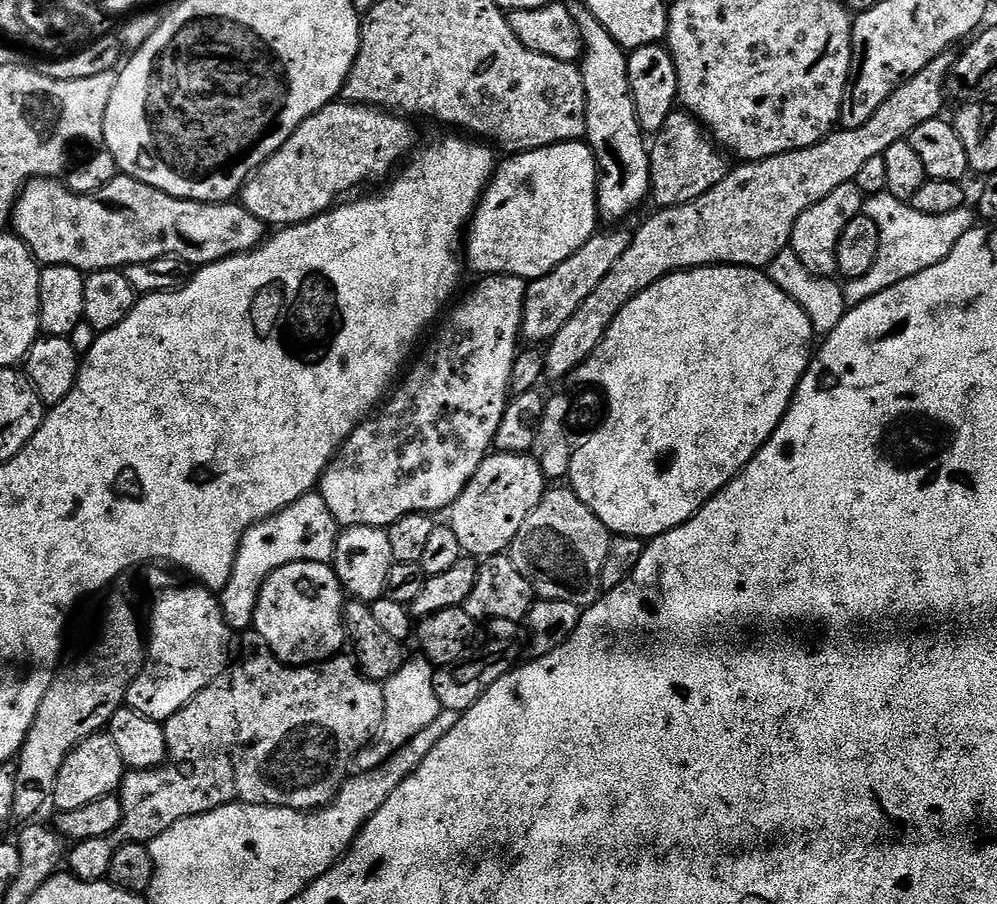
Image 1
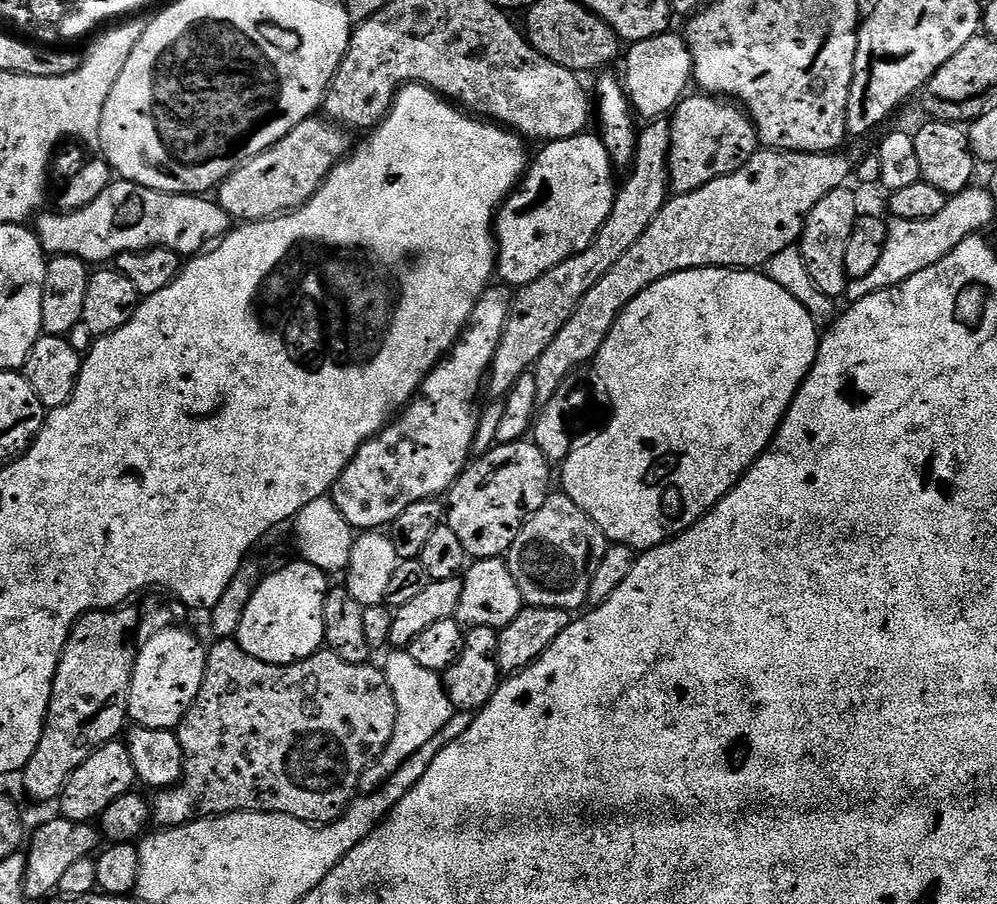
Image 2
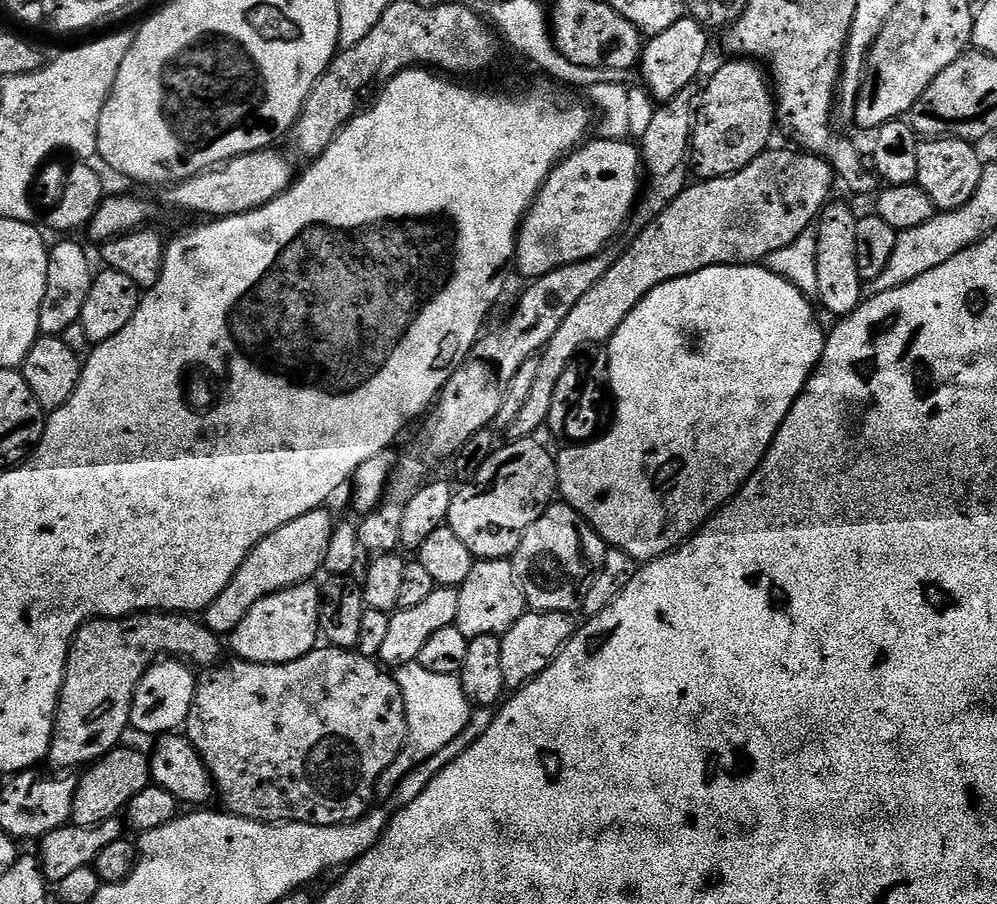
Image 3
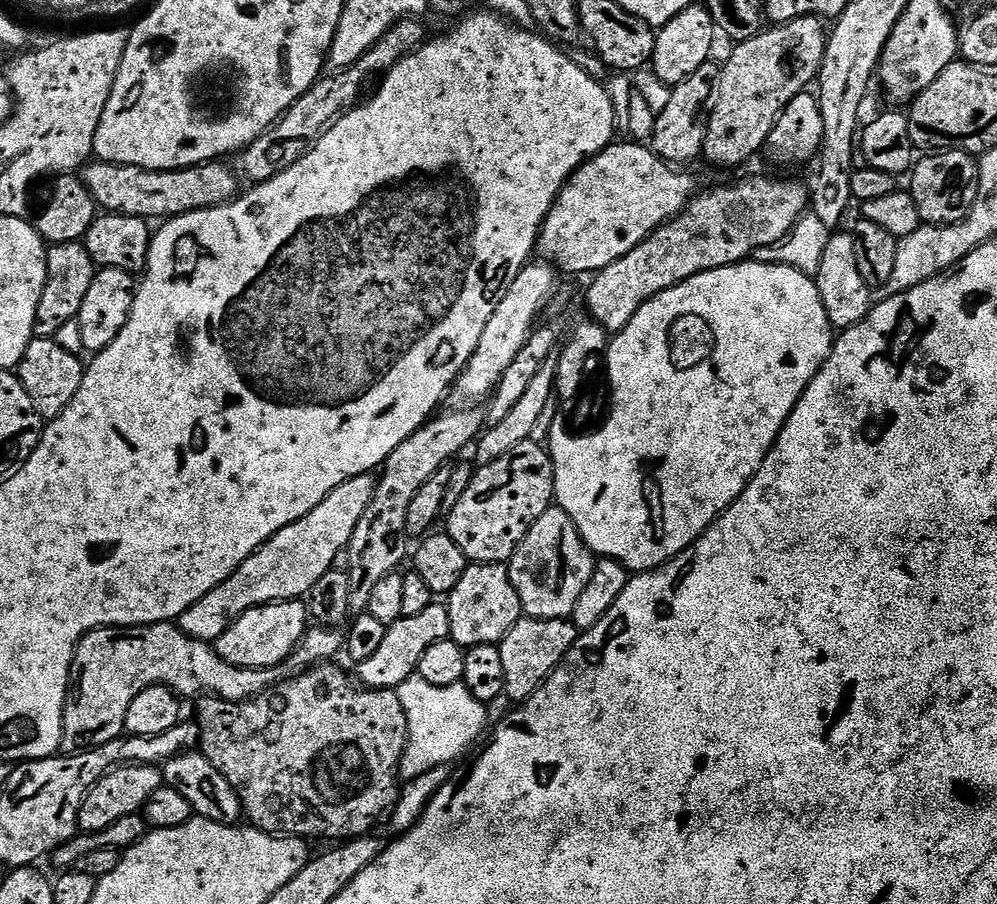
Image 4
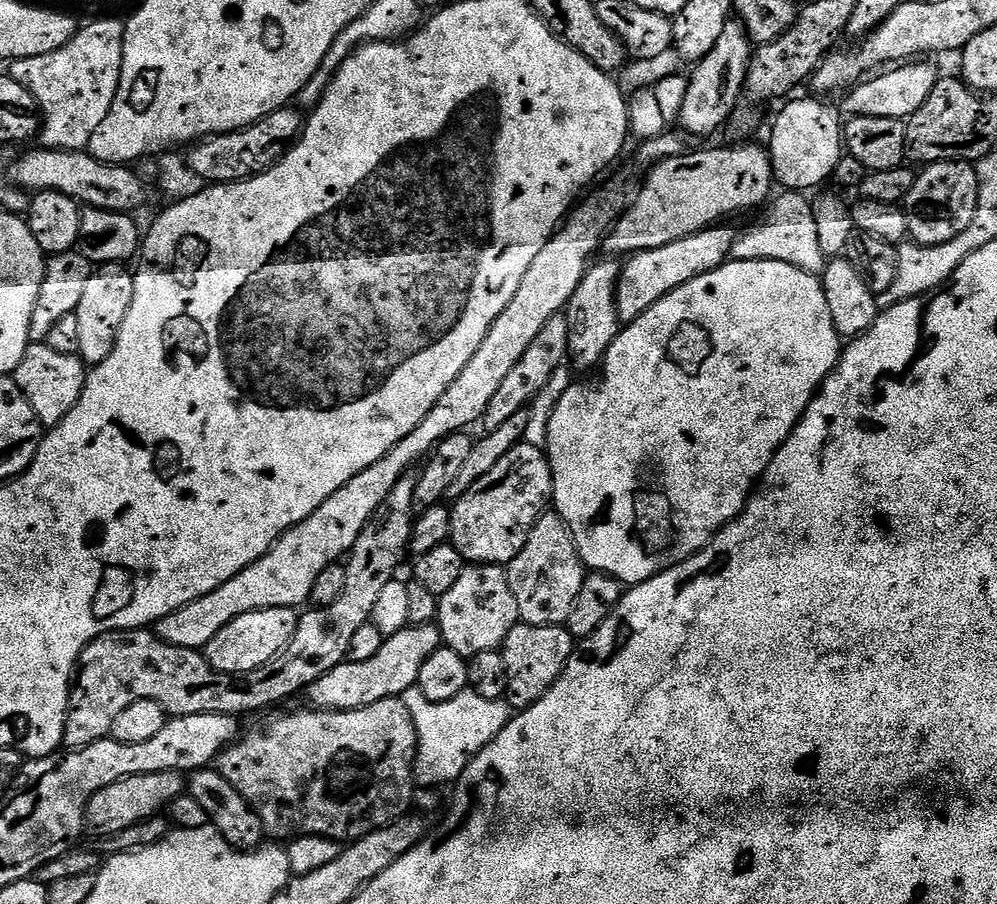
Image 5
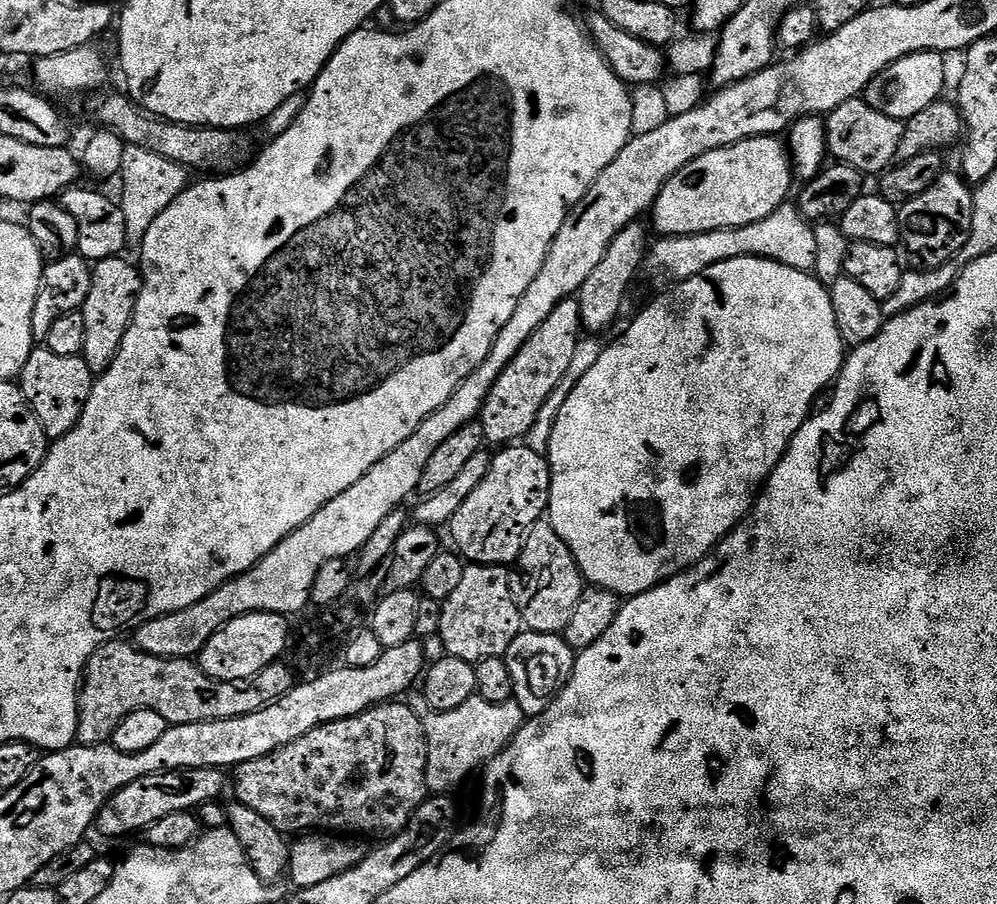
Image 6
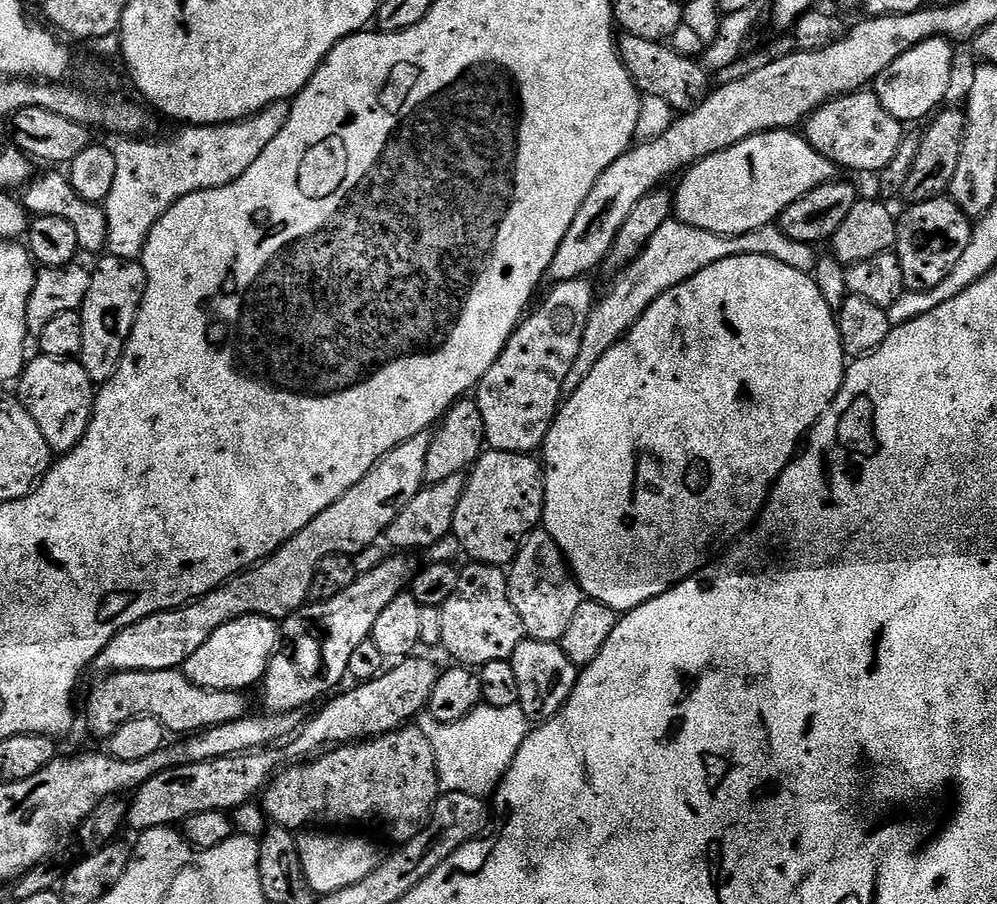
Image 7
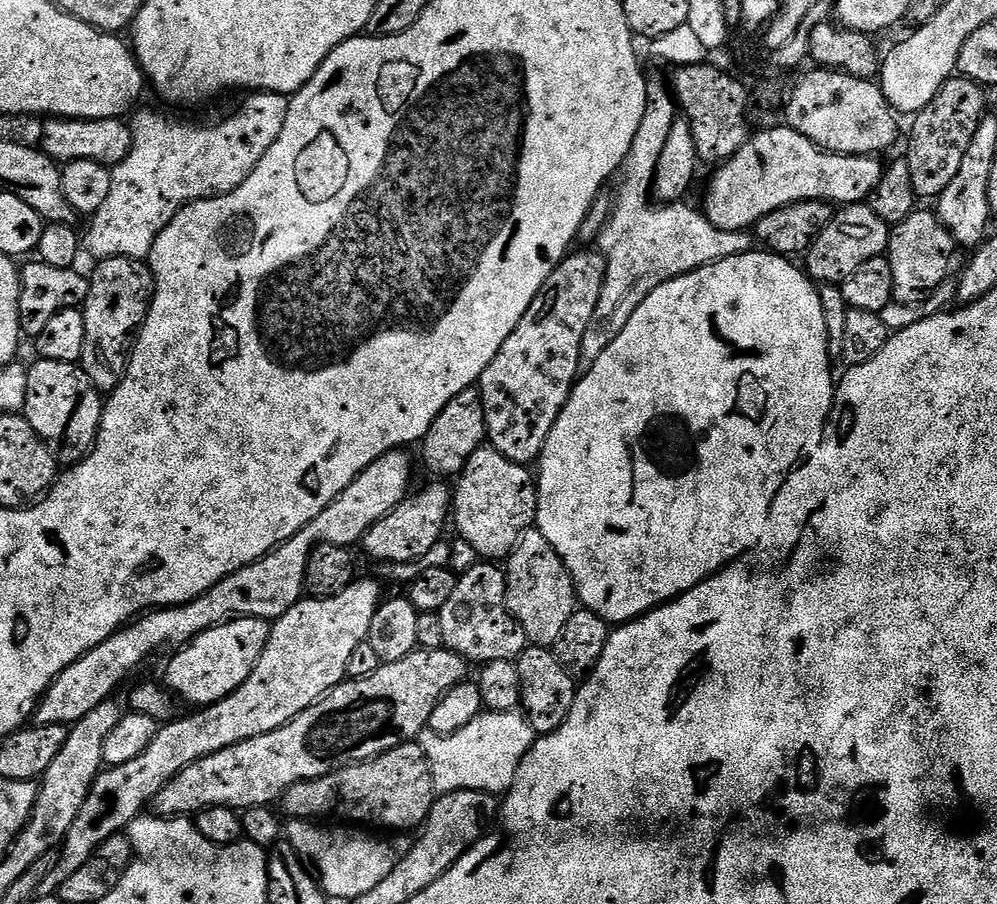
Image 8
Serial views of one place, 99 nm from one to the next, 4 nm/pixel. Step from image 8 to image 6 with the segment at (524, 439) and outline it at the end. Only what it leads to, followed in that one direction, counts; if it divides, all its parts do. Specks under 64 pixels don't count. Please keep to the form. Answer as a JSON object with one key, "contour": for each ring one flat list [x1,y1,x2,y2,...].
{"contour":[[576,298,558,302,550,318,530,334,530,342,518,350,514,362,498,374,498,382,494,382,494,390,486,398,478,417,478,423,484,431,484,439,489,445,512,446,523,441,528,431,534,426,538,412,546,406,546,398,554,391,554,386,562,382,566,370,570,370,570,361,574,359,574,350,578,350,578,342,582,338,582,314]]}

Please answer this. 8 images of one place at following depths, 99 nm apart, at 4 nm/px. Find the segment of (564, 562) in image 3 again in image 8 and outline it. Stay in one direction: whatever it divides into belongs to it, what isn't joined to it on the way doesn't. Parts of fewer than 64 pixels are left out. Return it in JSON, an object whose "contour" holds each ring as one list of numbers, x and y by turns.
{"contour":[[527,528,506,561,508,608,536,646,552,646,559,640,566,622,578,611,576,584,562,558,546,542,540,529]]}

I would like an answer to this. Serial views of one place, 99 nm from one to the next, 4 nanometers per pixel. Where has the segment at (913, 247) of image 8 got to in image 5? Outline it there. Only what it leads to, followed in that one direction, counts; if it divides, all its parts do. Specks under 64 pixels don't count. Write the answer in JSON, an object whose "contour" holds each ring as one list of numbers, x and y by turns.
{"contour":[[939,160,937,164,921,169,902,205,908,215,908,235,915,243,928,246,950,242,950,238,958,238,958,234,974,222,974,210,978,210,980,193,977,165,966,160]]}

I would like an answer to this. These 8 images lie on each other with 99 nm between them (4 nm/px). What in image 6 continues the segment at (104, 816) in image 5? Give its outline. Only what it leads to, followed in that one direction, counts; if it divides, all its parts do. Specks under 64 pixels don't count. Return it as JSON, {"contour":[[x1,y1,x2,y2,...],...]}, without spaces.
{"contour":[[183,768,177,772,159,772,146,778,138,778,138,782,130,782,130,786,122,786,118,794,114,794,102,806,96,815,95,831,104,836,132,836,143,833,144,829,154,826,158,818,166,818,166,814,174,814,174,810,187,812,199,809,200,805,211,800,220,800,224,792,225,773,219,768]]}

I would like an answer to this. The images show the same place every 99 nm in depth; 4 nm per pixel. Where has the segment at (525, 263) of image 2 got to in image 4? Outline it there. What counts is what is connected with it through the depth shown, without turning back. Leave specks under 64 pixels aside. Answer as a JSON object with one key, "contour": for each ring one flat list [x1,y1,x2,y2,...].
{"contour":[[620,143,609,144,597,156,585,160,583,166,577,168,573,176,568,177,568,183,558,194,550,214,540,227,540,237,536,240,536,252,544,255,541,257,545,261,556,263,559,267,564,266,568,272,601,272,606,266,610,266,610,262,618,262,618,258,630,254,634,246,663,228,688,207,689,200,697,191,688,170,669,164,643,143]]}

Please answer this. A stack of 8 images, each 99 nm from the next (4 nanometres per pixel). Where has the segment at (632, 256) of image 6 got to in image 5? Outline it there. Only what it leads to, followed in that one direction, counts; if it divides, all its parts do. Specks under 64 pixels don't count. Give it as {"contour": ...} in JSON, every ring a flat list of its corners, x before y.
{"contour":[[616,258,597,259,582,278,574,298,565,308,569,337,567,346,572,362,582,370,596,367,603,361,603,356,613,344,614,338,621,330,620,315,617,314,616,291,620,281,621,261]]}

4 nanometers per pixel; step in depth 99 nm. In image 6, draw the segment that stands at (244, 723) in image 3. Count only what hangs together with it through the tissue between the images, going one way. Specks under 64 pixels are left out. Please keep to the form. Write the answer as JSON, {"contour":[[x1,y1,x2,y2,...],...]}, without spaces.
{"contour":[[389,702,377,704,374,708,368,708,360,716,351,716,345,720,335,720,329,724,320,724,310,734,290,742,285,748,274,750,262,758,254,758,245,764,238,764,234,769,236,775,236,797,239,803,250,806,262,818,266,818,276,829,285,834,304,834,309,830,327,830,332,834,359,834,361,837,380,836,376,838,391,838,398,835,408,824,408,820,416,812,418,805,429,795,428,783,426,782,426,766,428,765,428,743,424,733,424,721,421,713,415,712,404,702]]}

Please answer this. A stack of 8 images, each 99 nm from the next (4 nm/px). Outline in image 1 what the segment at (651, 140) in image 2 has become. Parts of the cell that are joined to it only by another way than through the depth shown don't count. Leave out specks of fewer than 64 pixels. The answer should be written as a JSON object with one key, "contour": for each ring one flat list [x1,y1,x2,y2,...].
{"contour":[[608,226,596,231,588,239,586,246,574,250,574,254,566,258,566,262,554,266,550,274,542,274,542,278,531,281,525,287,520,335,529,345,547,345,554,334,558,334,558,330,562,330,562,326,566,326,566,322,574,318,578,306,582,306,582,302,586,302,586,298,594,294,598,282,602,282,602,278,606,278,606,274,614,270,614,262,618,262,618,258,626,254,626,246,630,246,632,241,633,229,624,227,628,226]]}

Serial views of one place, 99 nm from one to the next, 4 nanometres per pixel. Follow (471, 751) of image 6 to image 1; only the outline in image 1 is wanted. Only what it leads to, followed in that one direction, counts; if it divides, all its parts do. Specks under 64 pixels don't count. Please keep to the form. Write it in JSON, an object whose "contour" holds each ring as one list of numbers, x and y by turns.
{"contour":[[415,659,409,664,402,665,401,668,399,665,392,675,383,681,384,717,372,742,367,744,361,752,355,753,356,772,369,772,382,766,382,762,386,762,394,753,402,750,402,746,406,746,406,742,410,742,410,738,414,738,414,734,419,734,425,726,436,724,439,721,442,709,438,702,438,694,434,694,432,685,433,665,423,659]]}

